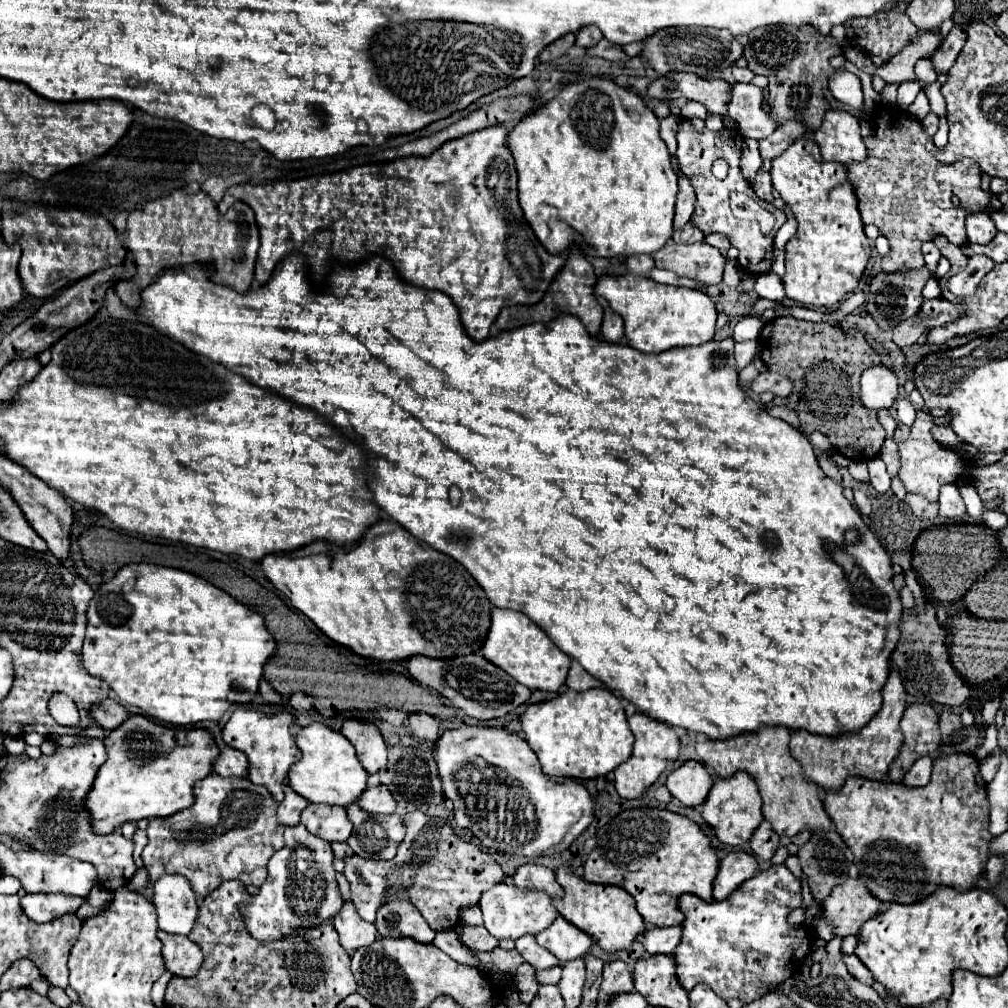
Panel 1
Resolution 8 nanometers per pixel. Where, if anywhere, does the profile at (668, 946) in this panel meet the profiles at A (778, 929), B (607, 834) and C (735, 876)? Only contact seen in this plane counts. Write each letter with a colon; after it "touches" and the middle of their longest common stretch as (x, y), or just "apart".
A: touches (680, 939)
B: touches (663, 927)
C: apart

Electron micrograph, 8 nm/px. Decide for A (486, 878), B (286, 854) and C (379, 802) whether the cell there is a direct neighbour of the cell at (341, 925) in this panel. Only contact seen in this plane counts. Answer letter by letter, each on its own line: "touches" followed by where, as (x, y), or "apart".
A: touches (359, 914)
B: touches (338, 911)
C: apart

